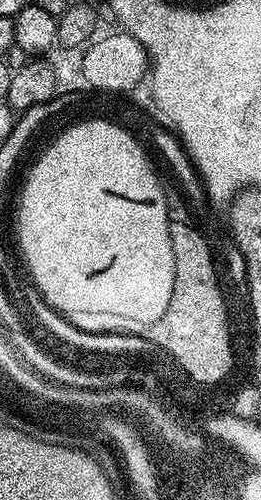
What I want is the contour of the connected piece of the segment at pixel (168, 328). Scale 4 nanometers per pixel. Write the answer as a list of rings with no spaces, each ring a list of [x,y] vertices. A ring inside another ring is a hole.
[[[184,226],[169,229],[169,241],[173,245],[173,297],[169,297],[169,309],[153,324],[150,338],[172,356],[178,367],[187,367],[195,378],[219,378],[228,366],[227,333],[206,243]]]

